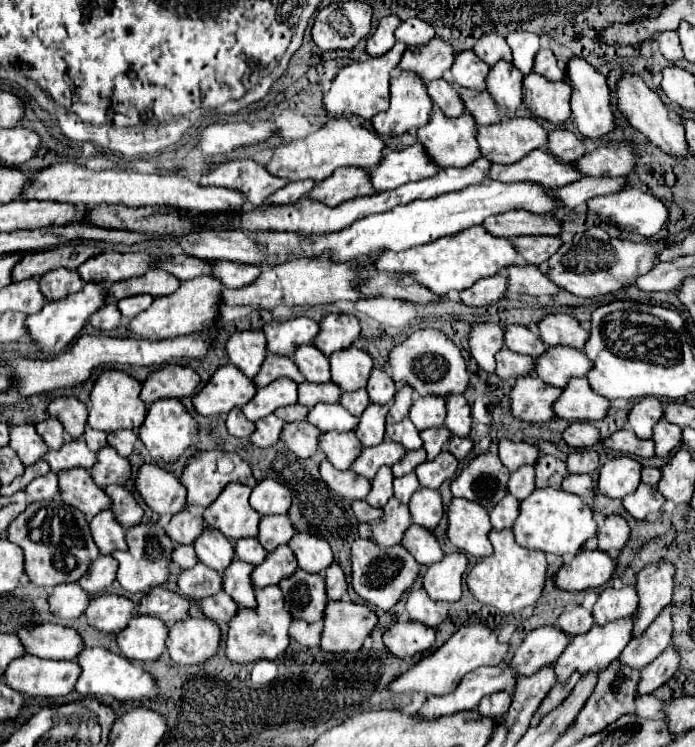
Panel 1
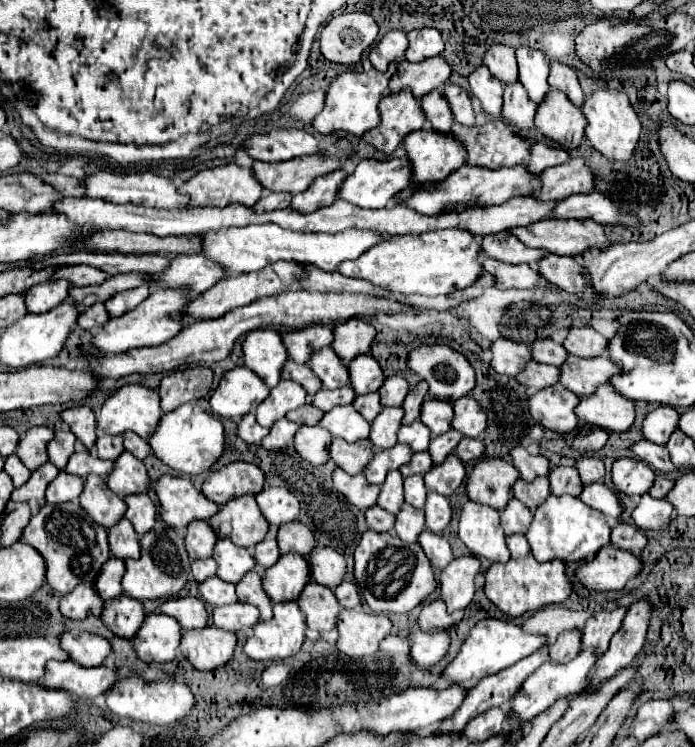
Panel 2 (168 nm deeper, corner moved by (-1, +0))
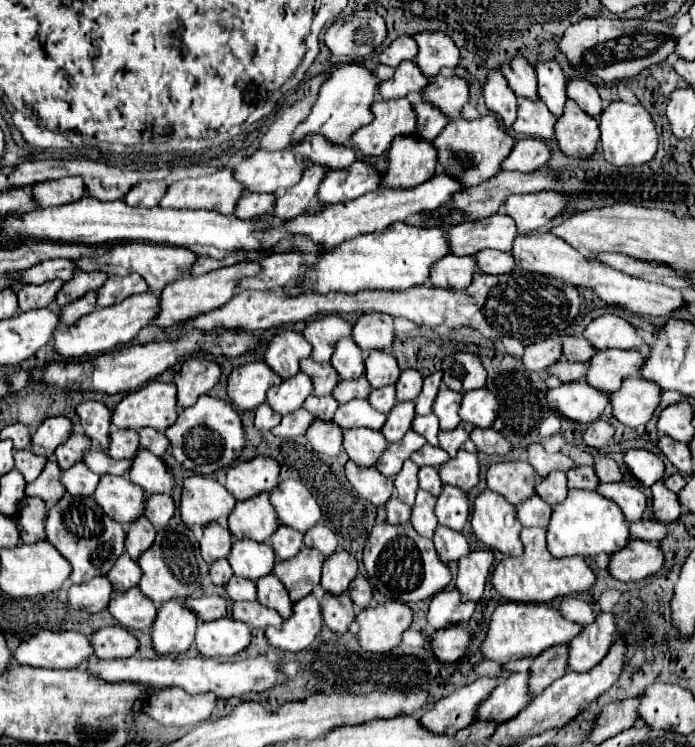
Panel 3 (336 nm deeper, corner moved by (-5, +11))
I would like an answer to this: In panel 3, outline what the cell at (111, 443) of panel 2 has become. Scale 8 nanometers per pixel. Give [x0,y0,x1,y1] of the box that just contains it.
[109,428,139,460]

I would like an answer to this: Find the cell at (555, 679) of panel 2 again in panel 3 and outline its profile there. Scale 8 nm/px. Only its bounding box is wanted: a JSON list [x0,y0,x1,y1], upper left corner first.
[475,672,529,724]

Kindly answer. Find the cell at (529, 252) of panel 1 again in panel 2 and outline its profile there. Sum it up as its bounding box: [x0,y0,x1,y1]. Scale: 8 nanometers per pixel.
[481,231,547,265]

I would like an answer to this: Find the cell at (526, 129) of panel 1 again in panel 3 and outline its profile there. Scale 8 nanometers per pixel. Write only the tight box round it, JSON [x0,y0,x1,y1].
[433,114,515,186]

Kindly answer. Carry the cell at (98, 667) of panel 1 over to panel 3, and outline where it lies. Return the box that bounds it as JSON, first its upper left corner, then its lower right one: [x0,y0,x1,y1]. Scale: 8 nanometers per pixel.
[145,688,217,726]

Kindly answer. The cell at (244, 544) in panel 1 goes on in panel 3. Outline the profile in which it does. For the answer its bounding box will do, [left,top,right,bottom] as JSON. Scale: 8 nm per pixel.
[271,526,303,560]

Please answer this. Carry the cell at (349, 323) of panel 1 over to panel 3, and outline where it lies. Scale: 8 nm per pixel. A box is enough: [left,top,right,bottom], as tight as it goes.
[353,314,393,352]

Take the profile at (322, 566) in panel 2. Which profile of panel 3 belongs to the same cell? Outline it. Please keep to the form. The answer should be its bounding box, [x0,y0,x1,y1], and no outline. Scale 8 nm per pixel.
[321,550,357,596]

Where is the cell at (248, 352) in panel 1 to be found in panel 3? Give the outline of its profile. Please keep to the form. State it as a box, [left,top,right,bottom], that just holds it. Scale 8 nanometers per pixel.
[265,332,311,378]

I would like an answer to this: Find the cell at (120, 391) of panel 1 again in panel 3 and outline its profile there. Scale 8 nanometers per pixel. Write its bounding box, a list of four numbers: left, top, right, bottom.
[113,382,179,432]

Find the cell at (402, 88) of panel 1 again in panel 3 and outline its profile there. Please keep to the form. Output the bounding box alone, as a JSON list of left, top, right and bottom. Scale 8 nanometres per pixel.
[351,98,417,156]

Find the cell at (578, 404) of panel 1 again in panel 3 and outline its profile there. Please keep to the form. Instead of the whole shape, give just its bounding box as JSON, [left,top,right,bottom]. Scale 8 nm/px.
[609,374,661,428]

